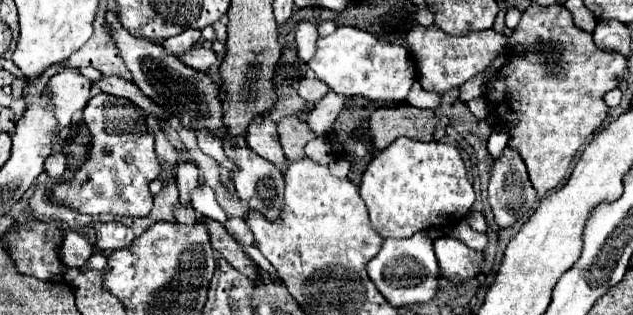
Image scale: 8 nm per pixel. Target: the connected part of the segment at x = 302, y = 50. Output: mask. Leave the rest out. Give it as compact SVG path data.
M299 23L295 31L295 41L299 57L307 63L315 53L317 41L317 25L315 23Z

